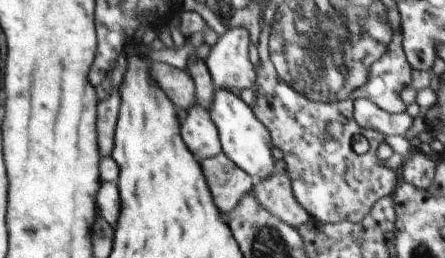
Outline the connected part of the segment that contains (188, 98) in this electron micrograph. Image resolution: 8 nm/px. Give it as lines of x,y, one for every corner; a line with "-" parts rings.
165,63
150,64
150,73
168,94
177,109
189,110
196,104
196,86
186,69
176,69

